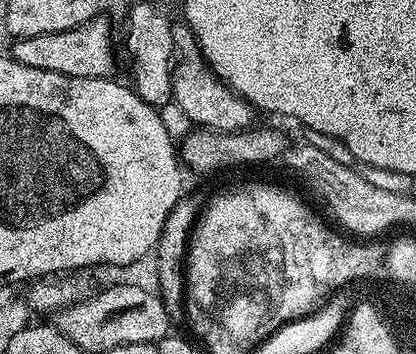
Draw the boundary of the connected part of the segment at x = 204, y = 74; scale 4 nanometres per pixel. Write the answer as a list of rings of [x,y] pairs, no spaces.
[[[178,25],[172,28],[174,66],[172,73],[172,100],[182,113],[200,128],[214,129],[217,132],[240,132],[252,126],[254,112],[248,102],[242,100],[228,84],[210,70],[210,64],[201,56],[194,35],[188,26]]]

